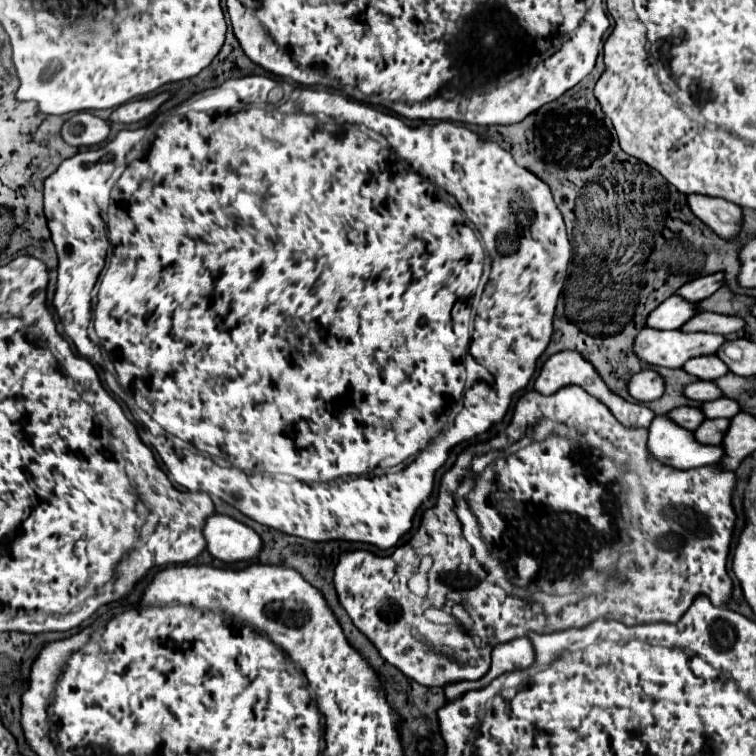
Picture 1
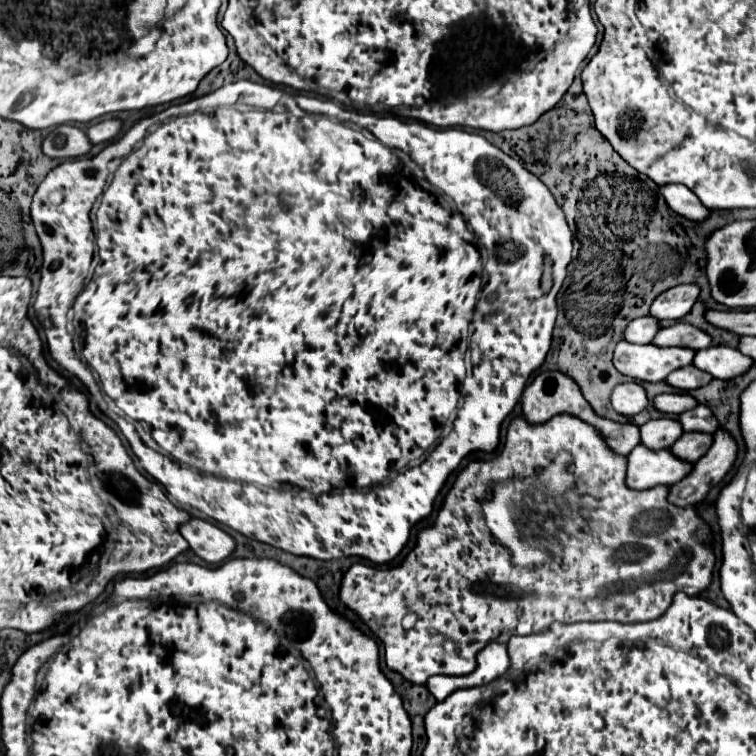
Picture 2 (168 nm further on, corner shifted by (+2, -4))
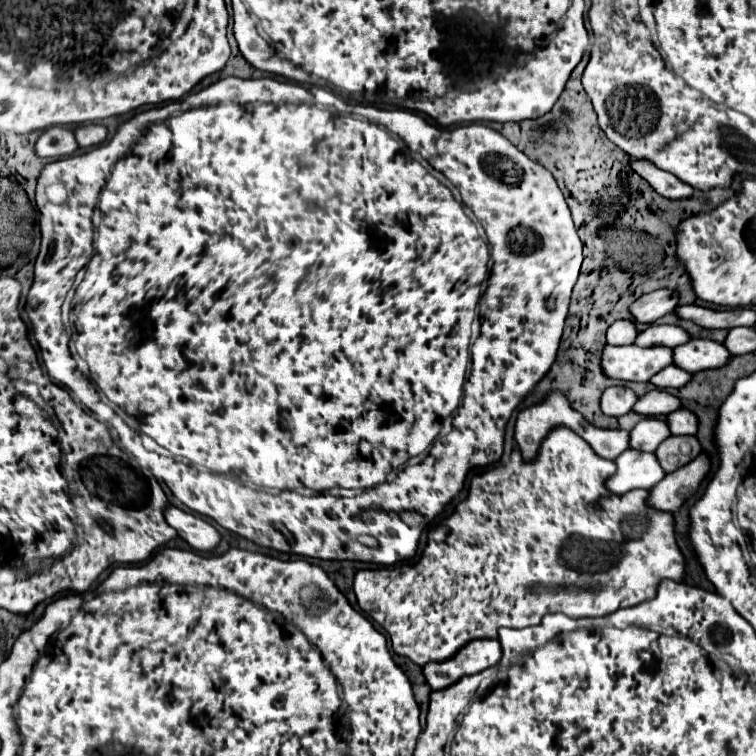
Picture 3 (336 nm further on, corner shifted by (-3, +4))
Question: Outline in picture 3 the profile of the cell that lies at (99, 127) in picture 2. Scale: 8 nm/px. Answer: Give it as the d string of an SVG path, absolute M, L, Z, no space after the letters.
M82 124L74 130L74 134L76 134L76 140L82 148L90 148L90 146L102 144L106 140L108 130L102 124Z

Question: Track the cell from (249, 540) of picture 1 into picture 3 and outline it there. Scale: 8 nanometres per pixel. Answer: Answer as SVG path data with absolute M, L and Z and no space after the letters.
M168 506L164 516L166 516L166 522L176 528L180 538L184 538L196 550L210 552L220 544L218 530L212 524L208 524L204 518L184 512L176 506Z

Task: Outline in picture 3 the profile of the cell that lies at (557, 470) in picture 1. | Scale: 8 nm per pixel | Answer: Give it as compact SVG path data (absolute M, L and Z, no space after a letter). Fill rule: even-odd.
M568 426L552 428L546 434L546 438L542 440L536 458L530 460L530 462L523 460L520 448L515 446L508 464L492 466L486 472L480 472L480 474L472 476L472 480L470 480L470 498L466 496L466 500L462 500L456 506L456 510L446 520L440 522L440 530L446 532L446 536L440 536L444 540L436 540L438 538L436 536L438 534L436 528L430 530L428 544L426 544L424 552L422 552L420 562L416 562L416 564L400 564L400 566L392 566L392 568L358 570L356 572L356 576L354 576L354 594L358 598L360 608L366 614L370 614L370 618L374 622L378 622L388 632L390 642L392 642L392 650L398 656L410 658L418 666L426 666L428 662L444 662L444 660L456 656L456 650L464 648L472 640L478 640L478 638L496 638L498 636L498 628L502 628L502 626L506 626L506 628L536 626L536 624L540 624L540 618L544 614L550 614L550 612L560 612L560 614L566 614L566 616L572 616L572 618L584 618L584 616L598 618L598 616L608 616L608 614L612 614L612 612L616 612L620 608L636 606L636 604L642 604L646 600L656 598L656 590L658 590L658 584L662 580L683 581L686 578L686 560L684 560L684 554L680 552L678 542L676 542L676 530L674 530L676 520L674 520L672 512L662 512L662 510L654 510L652 506L648 506L650 490L630 490L626 494L610 492L604 482L614 472L616 472L616 462L598 456L592 450L592 446L582 436L578 436L574 430L570 430ZM566 542L574 542L574 550L572 550L574 564L566 564L564 558L562 558Z

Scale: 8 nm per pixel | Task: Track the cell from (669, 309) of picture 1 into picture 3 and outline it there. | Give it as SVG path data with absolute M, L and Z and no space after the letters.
M618 320L608 328L606 340L612 346L624 346L624 344L634 344L638 336L638 326L634 320Z

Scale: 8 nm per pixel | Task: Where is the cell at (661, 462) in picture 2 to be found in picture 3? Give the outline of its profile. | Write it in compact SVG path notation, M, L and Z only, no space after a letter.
M628 448L624 454L620 454L616 458L616 466L616 474L606 482L608 490L614 494L624 494L636 488L654 488L666 476L656 454L634 448Z

